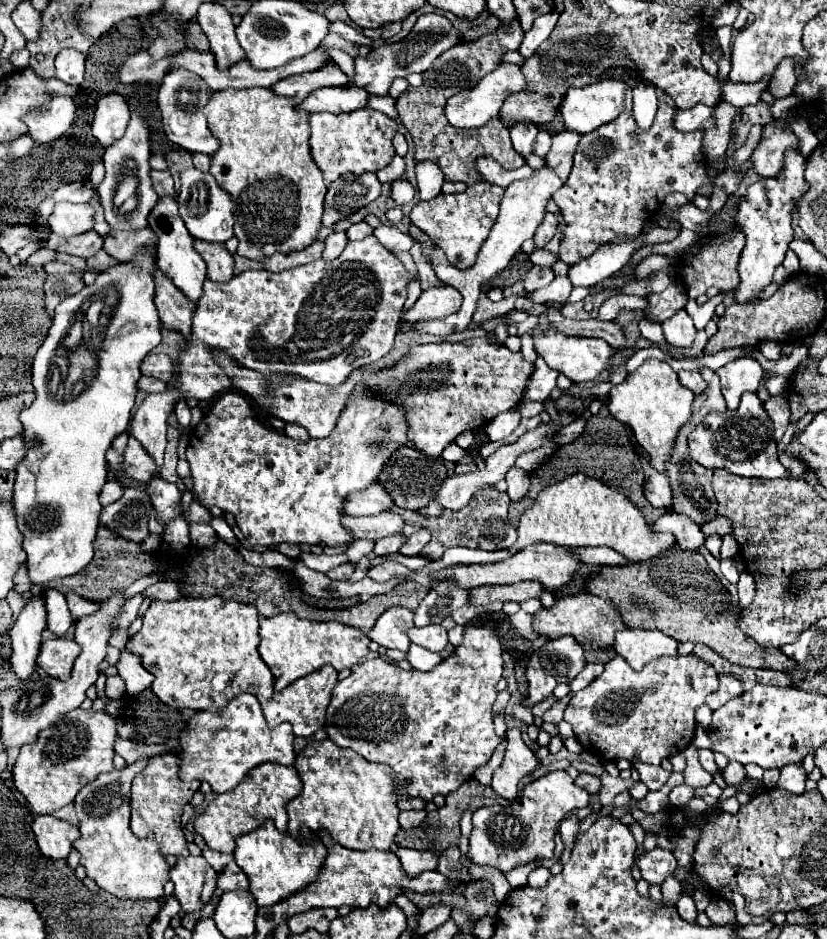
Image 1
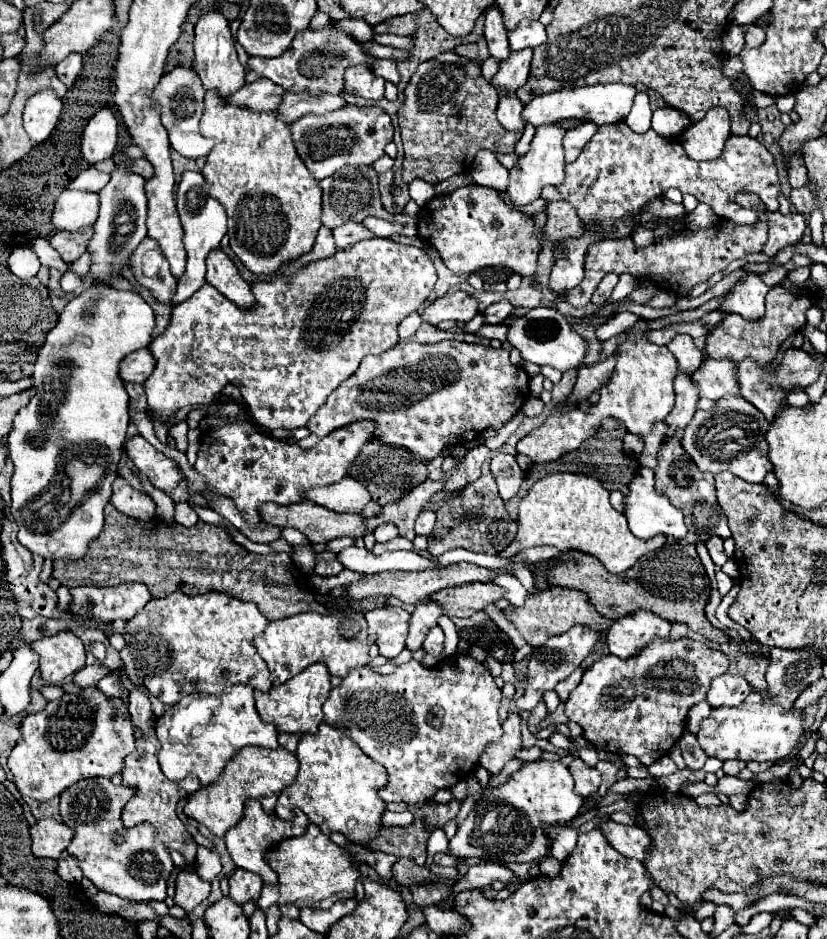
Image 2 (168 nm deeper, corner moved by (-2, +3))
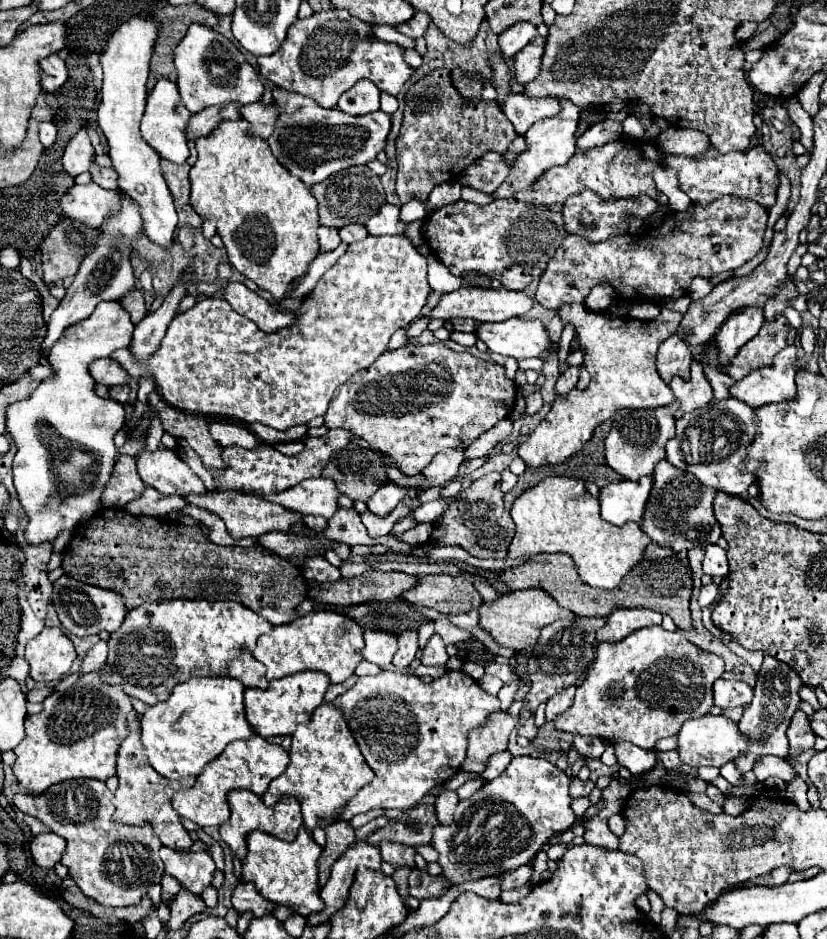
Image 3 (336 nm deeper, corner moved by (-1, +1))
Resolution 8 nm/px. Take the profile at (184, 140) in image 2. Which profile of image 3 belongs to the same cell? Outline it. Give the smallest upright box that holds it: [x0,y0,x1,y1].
[142,78,190,162]

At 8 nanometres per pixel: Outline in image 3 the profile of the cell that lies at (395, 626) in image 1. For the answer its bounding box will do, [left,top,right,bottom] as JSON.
[362,628,398,668]

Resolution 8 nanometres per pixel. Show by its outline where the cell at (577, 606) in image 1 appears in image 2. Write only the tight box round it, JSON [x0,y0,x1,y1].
[503,586,611,648]

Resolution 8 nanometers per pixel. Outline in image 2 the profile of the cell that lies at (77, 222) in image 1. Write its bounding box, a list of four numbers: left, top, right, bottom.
[53,190,99,230]

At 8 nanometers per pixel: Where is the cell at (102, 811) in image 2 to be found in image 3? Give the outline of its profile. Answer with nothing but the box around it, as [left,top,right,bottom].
[14,780,164,906]

